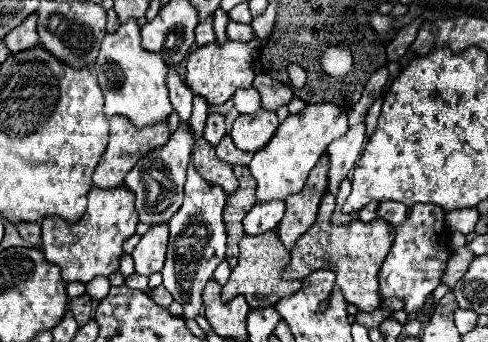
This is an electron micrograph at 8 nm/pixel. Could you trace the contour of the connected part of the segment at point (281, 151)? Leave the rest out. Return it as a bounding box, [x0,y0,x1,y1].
[249,102,349,200]

